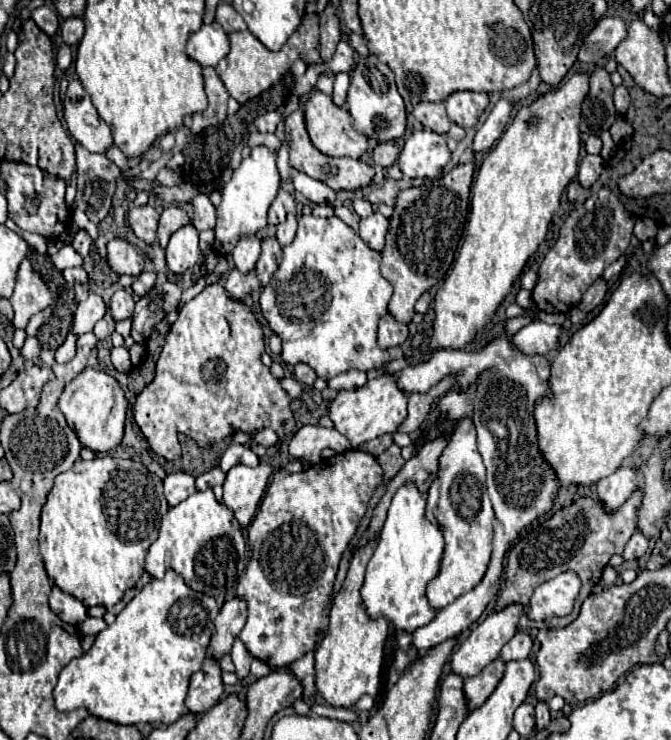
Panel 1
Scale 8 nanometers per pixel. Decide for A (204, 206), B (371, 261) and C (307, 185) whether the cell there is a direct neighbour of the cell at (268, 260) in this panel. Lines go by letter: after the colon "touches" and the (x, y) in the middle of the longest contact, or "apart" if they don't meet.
A: apart
B: touches (276, 269)
C: apart

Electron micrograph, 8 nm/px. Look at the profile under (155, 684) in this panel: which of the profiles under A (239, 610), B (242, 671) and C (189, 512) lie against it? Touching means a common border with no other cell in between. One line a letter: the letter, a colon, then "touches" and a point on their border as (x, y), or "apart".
A: touches (213, 629)
B: apart
C: touches (185, 582)

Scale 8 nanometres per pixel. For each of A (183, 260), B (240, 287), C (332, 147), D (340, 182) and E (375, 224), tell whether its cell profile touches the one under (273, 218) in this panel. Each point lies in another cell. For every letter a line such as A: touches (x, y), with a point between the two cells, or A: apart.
A: apart
B: apart
C: apart
D: apart
E: apart

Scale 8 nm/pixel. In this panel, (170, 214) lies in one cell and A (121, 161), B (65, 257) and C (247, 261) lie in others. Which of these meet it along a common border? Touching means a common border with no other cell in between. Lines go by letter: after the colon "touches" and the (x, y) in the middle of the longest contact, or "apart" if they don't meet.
A: apart
B: apart
C: apart

